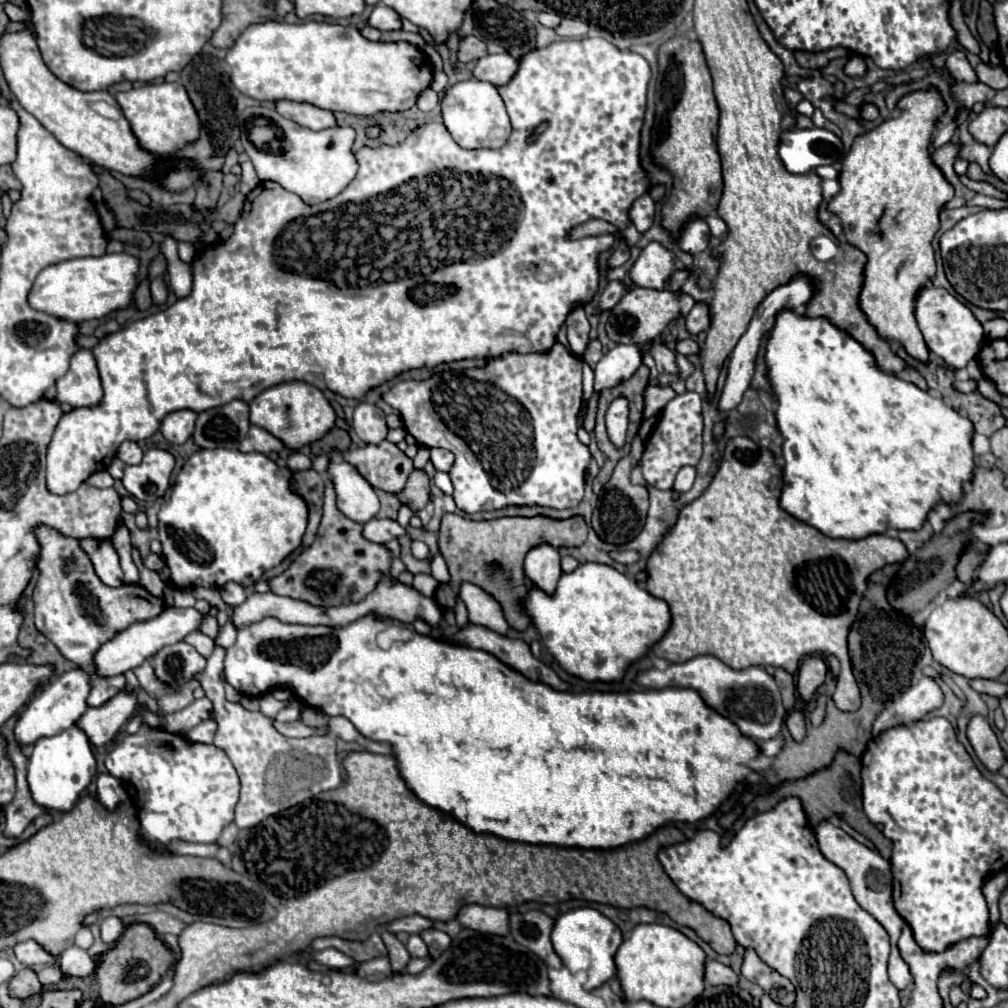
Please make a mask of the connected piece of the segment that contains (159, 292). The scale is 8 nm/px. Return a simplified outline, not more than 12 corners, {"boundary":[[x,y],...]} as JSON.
{"boundary":[[162,277],[150,283],[154,305],[164,305],[168,287]]}

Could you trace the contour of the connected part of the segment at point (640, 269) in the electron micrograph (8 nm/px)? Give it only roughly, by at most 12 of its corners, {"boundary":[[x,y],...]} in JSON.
{"boundary":[[642,249],[630,275],[638,287],[668,289],[676,255]]}

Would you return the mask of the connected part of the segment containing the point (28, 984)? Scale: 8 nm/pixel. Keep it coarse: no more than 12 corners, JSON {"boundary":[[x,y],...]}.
{"boundary":[[22,969],[8,983],[8,993],[28,999],[42,993],[32,969]]}

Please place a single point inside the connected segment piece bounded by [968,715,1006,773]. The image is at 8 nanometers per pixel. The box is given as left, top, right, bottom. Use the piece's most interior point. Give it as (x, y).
(985, 743)

